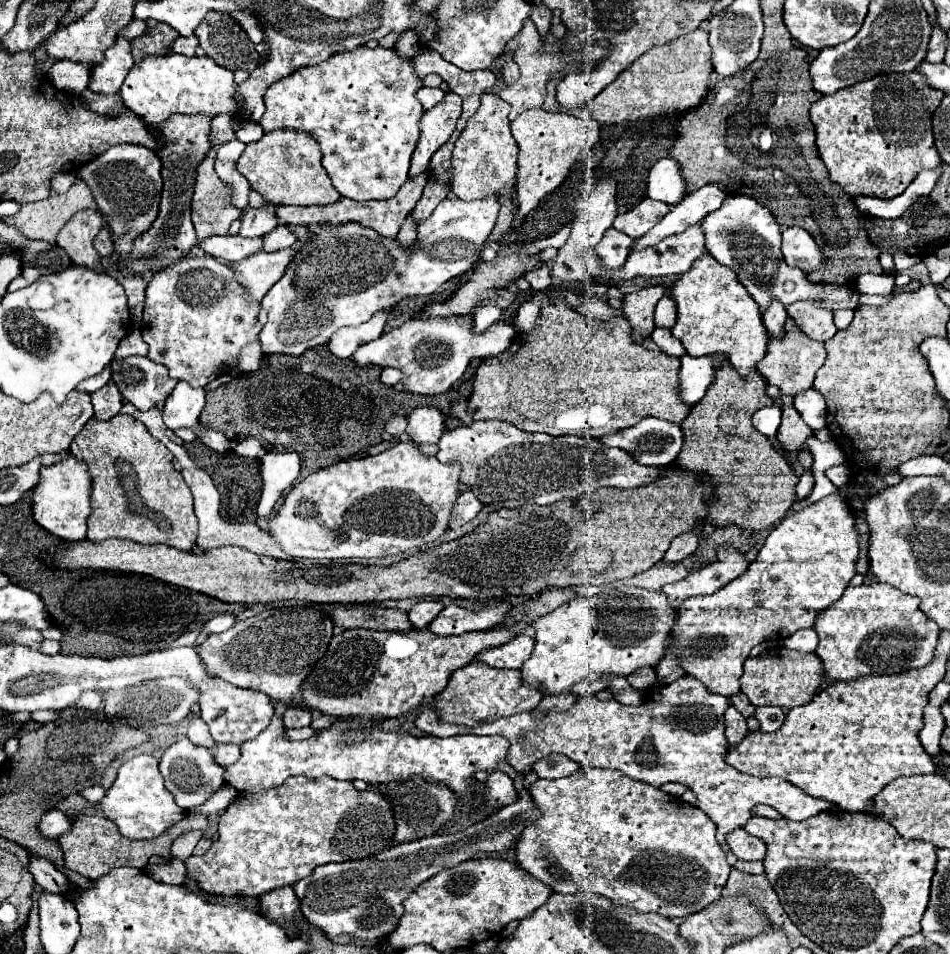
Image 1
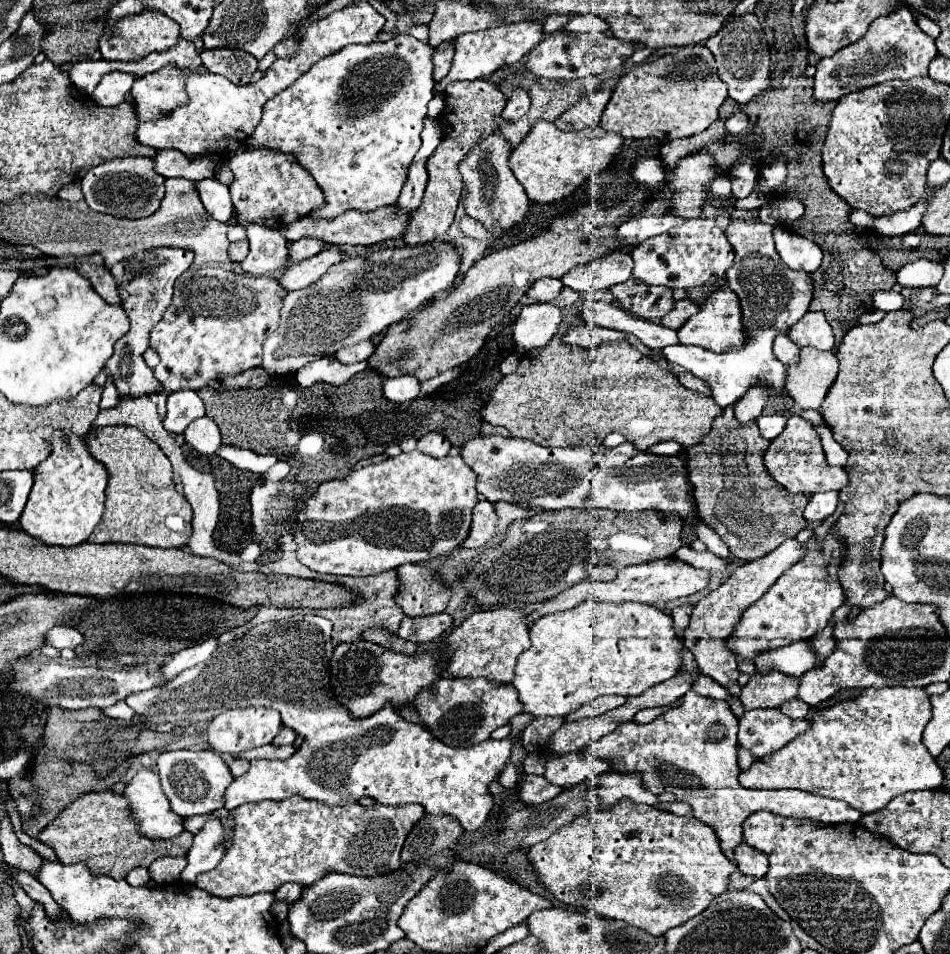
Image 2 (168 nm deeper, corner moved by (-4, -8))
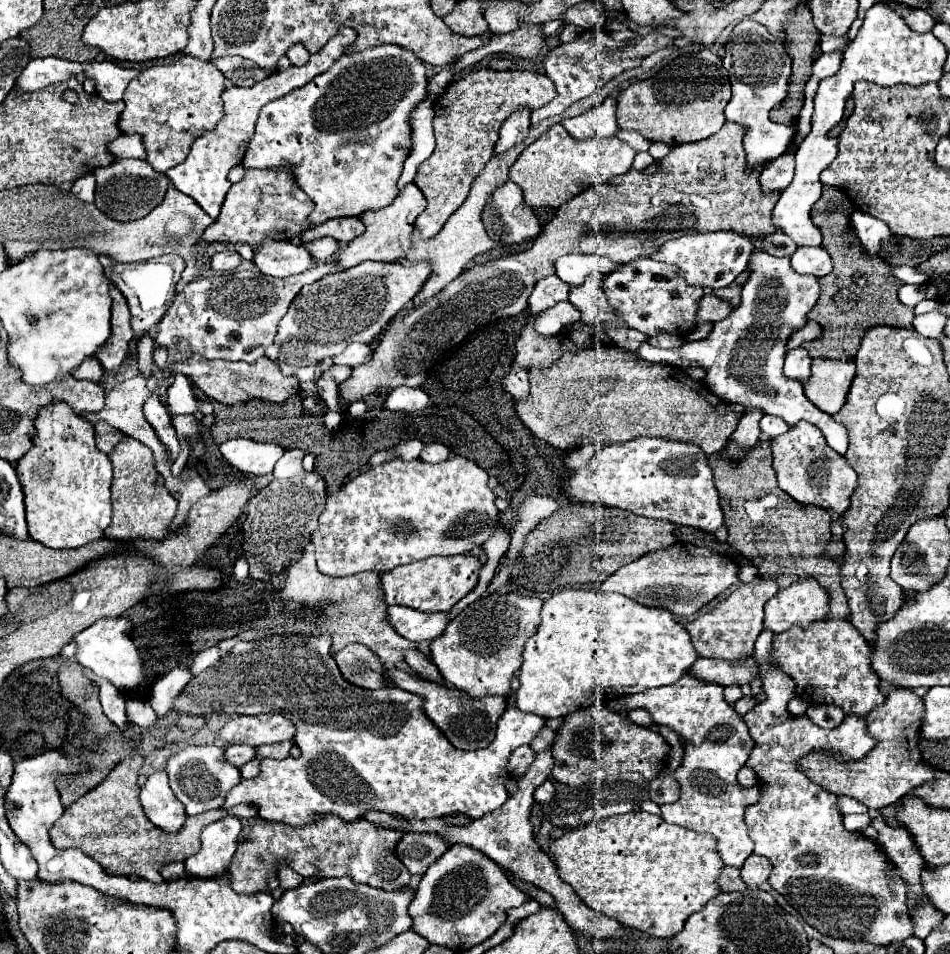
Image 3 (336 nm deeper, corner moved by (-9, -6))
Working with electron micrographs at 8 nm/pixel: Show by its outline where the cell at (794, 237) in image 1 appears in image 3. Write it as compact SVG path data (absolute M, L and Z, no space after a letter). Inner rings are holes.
M800 246L796 248L796 252L790 258L792 268L798 274L812 274L812 276L826 276L832 270L832 260L828 256L828 252L818 246L818 248L810 248L810 246Z

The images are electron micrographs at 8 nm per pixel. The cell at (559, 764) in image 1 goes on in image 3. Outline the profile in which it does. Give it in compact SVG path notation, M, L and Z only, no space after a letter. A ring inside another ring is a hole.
M592 704L564 718L552 746L556 762L552 778L568 786L618 776L622 772L642 772L646 778L654 778L666 766L666 750L668 744L656 730L630 722L626 714L610 710L606 704Z

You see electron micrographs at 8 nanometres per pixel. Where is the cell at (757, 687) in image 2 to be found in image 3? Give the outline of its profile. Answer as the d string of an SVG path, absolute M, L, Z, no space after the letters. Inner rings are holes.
M744 696L742 700L738 700L736 704L734 704L734 710L738 710L738 714L746 714L746 712L750 712L754 706L758 704L758 700L756 700L756 696Z

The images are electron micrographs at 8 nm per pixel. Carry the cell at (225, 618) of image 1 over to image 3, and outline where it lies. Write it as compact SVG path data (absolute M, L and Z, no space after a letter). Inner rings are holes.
M178 664L170 672L166 672L160 680L154 682L150 692L150 706L158 714L158 718L166 716L172 708L172 700L180 694L180 690L190 682L190 666Z

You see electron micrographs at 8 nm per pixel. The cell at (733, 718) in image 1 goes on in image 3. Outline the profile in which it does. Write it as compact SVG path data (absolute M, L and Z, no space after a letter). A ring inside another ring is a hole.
M744 766L740 772L738 772L738 782L742 784L742 786L756 786L758 784L758 776L756 776L756 772L750 768L750 766Z

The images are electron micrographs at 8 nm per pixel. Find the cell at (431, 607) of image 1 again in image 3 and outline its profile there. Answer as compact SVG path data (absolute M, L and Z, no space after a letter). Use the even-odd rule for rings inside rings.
M430 556L410 564L402 564L388 574L382 574L382 588L388 604L408 606L420 612L448 612L460 598L464 598L478 582L482 564L476 556Z

